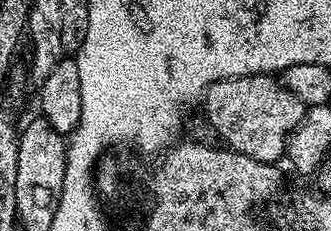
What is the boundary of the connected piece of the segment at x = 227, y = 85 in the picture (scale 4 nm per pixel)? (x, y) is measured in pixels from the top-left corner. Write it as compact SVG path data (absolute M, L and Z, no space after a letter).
M271 74L221 80L210 86L201 99L201 110L207 113L208 124L230 149L268 164L278 163L278 158L284 157L288 137L299 126L304 109L299 97L292 90L281 88L280 79Z

